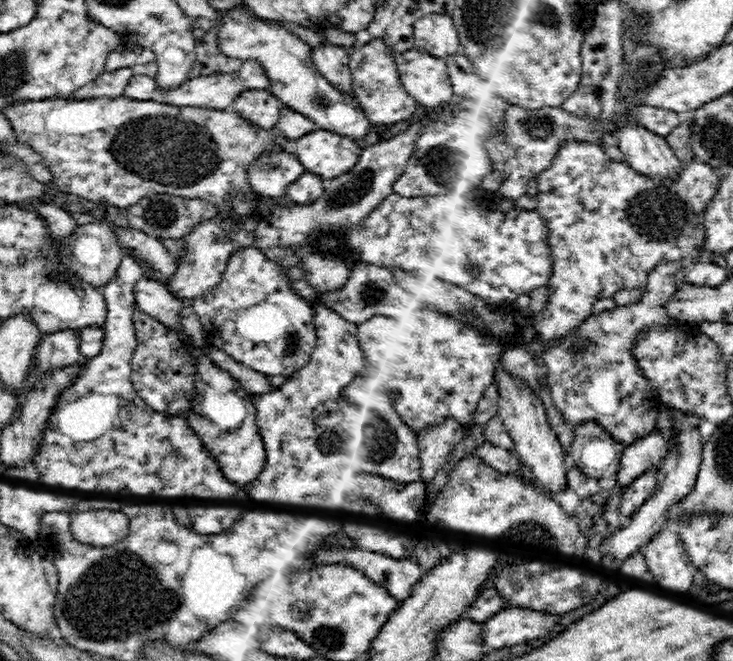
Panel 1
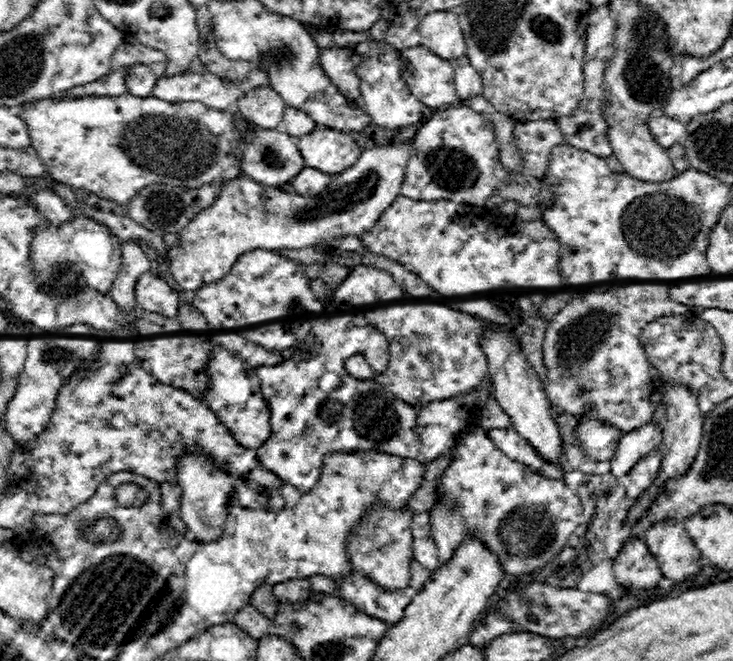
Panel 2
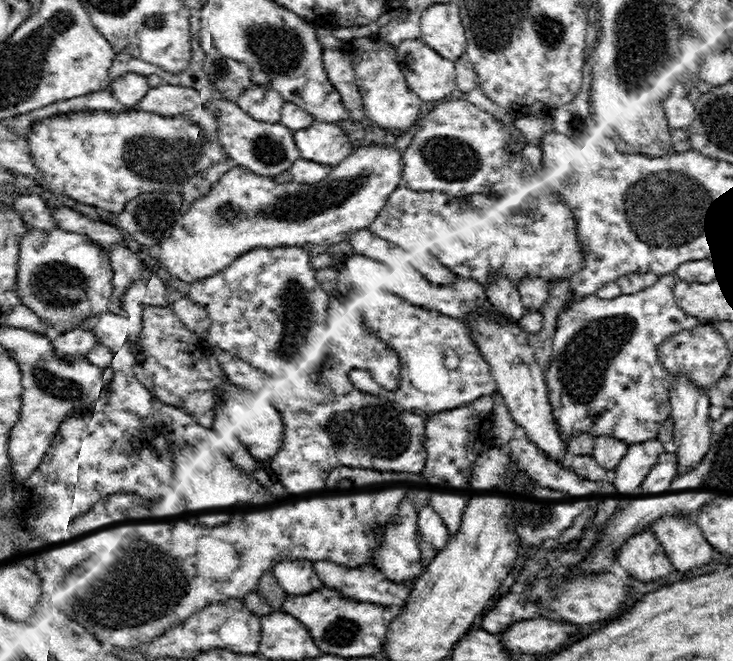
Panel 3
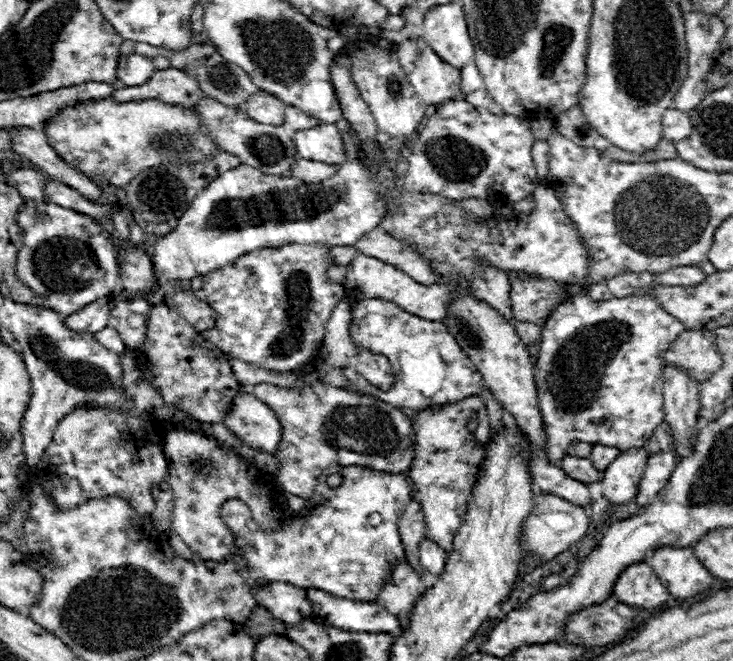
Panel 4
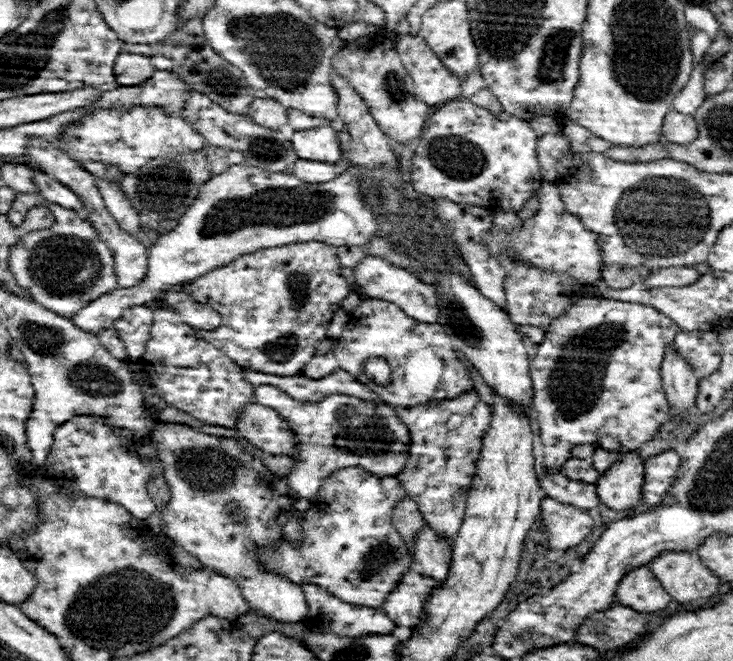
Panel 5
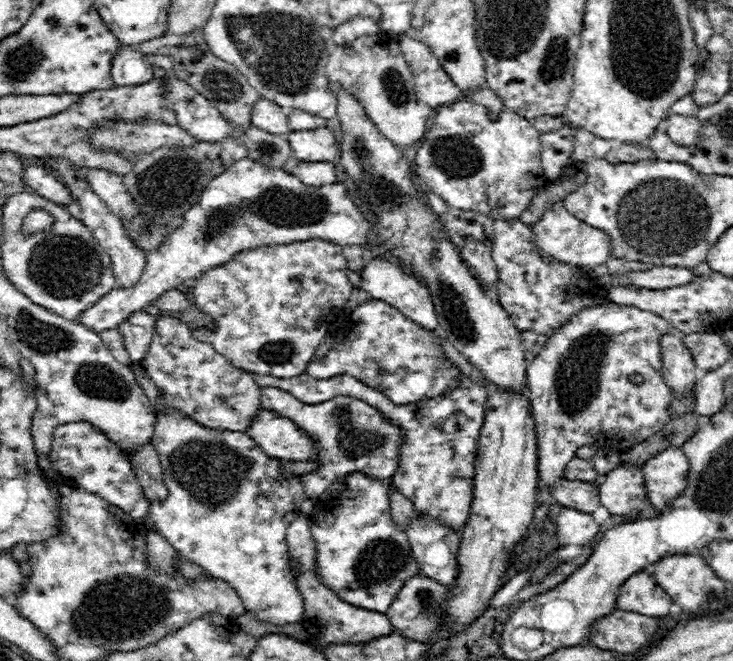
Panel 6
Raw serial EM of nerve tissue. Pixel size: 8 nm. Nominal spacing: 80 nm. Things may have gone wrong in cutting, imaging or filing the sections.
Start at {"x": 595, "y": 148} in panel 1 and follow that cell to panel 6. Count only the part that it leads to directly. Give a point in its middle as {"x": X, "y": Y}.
{"x": 661, "y": 212}

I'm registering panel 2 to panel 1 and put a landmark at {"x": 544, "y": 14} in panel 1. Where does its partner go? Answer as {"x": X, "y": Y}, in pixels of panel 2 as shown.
{"x": 545, "y": 24}

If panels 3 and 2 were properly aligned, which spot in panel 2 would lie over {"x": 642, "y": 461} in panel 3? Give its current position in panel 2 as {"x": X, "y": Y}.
{"x": 633, "y": 453}

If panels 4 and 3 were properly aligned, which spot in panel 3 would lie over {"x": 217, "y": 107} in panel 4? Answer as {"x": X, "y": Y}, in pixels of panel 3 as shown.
{"x": 215, "y": 106}

